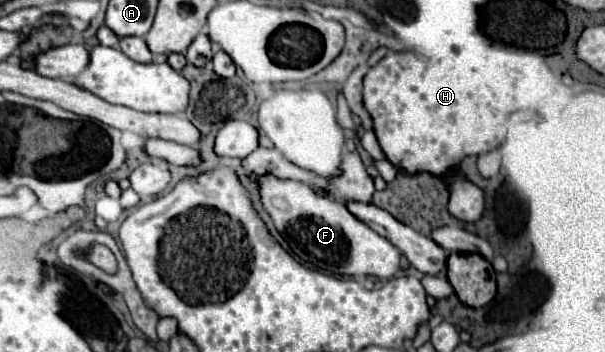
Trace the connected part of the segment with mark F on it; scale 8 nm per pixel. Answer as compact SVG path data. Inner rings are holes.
M271 174L259 178L261 200L275 228L289 242L293 254L309 268L335 276L377 276L391 278L399 270L401 252L367 224L357 220L345 204L315 194L309 184L295 180L279 180Z

